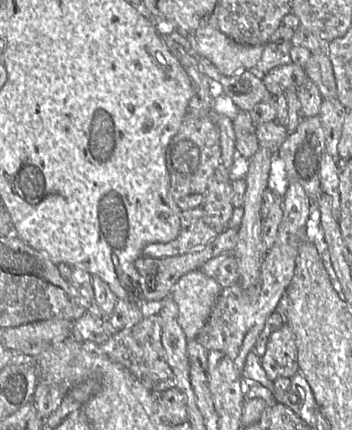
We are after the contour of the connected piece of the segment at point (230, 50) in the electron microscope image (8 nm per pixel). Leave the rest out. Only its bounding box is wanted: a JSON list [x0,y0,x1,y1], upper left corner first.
[192,17,264,76]

